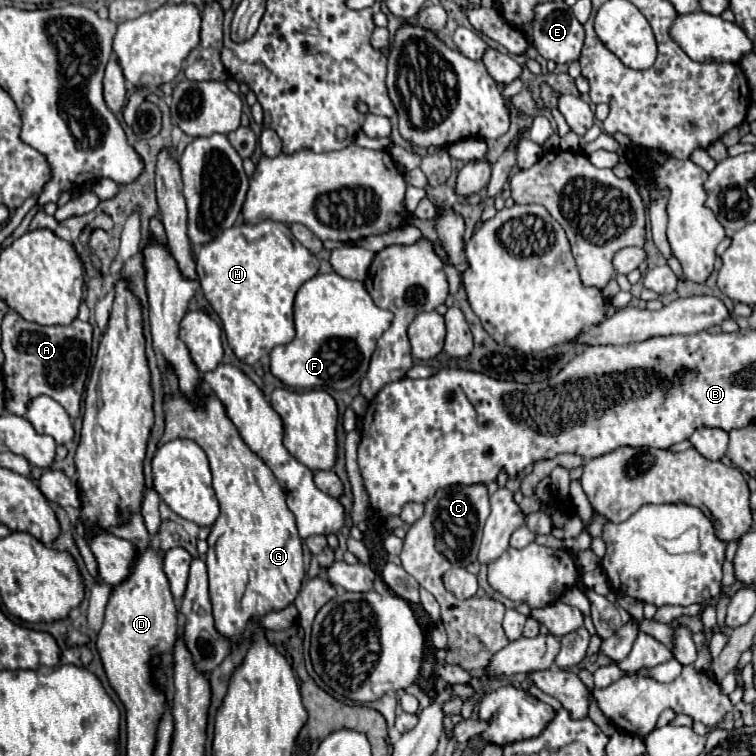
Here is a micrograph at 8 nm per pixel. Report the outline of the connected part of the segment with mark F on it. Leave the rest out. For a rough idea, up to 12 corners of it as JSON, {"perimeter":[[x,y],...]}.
{"perimeter":[[318,273],[270,371],[296,389],[350,389],[392,313],[364,283]]}

